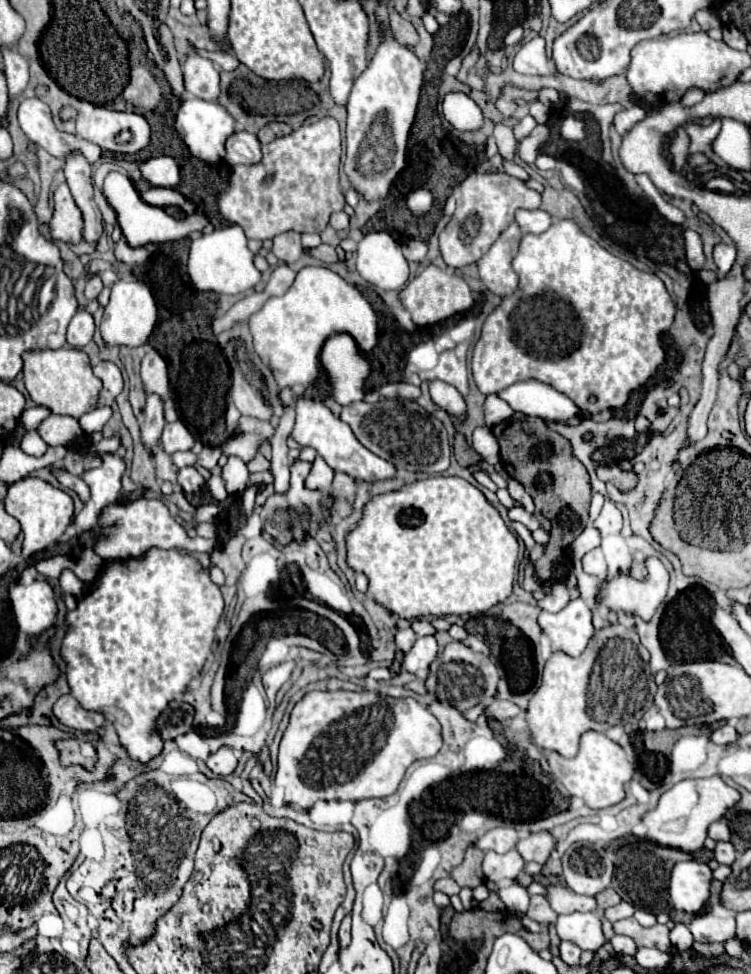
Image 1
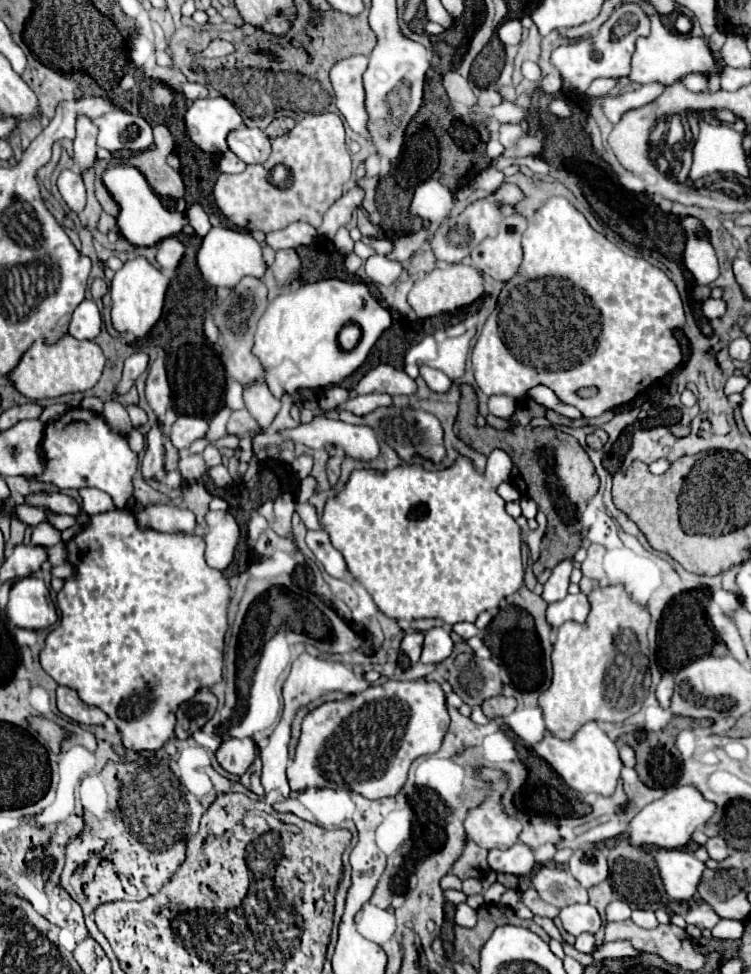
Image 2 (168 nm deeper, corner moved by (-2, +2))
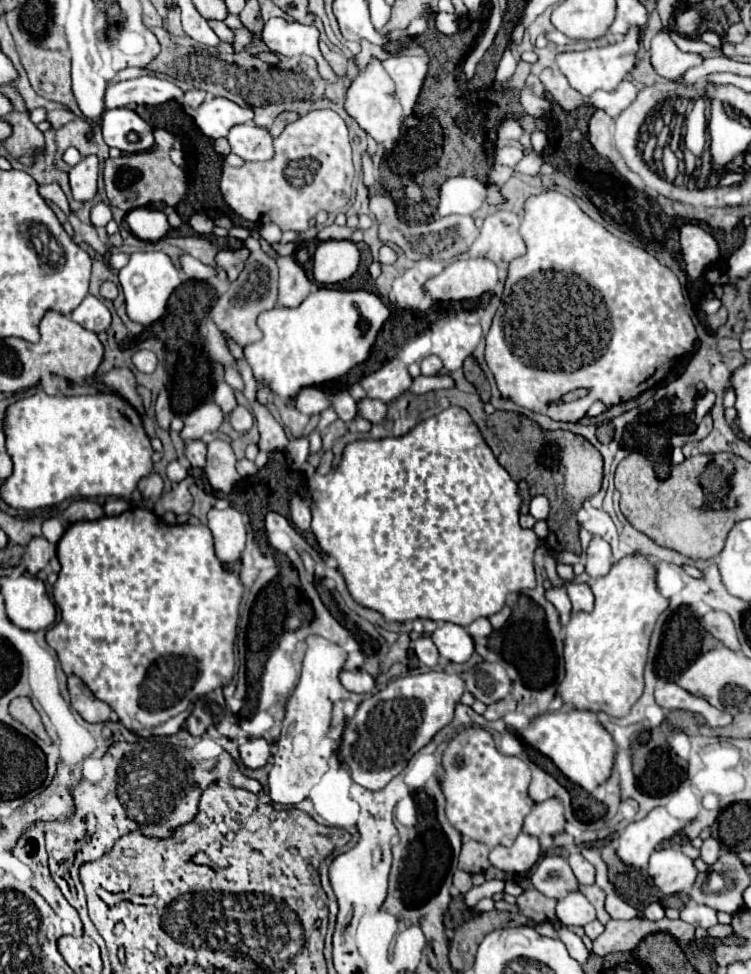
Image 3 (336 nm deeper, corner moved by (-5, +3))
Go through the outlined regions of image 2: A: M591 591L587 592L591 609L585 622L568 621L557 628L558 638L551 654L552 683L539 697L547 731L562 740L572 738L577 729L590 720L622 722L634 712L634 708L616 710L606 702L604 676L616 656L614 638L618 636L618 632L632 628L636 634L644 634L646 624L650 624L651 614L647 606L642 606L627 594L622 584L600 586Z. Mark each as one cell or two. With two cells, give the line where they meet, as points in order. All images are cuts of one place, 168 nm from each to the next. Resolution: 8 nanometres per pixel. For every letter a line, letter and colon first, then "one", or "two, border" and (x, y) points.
A: one

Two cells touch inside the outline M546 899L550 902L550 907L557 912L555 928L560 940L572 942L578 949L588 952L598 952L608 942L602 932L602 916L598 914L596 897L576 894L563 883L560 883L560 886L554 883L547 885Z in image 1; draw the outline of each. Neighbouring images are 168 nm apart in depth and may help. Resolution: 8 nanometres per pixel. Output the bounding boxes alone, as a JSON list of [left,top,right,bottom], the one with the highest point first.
[[546,883,599,915],[556,913,608,952]]

